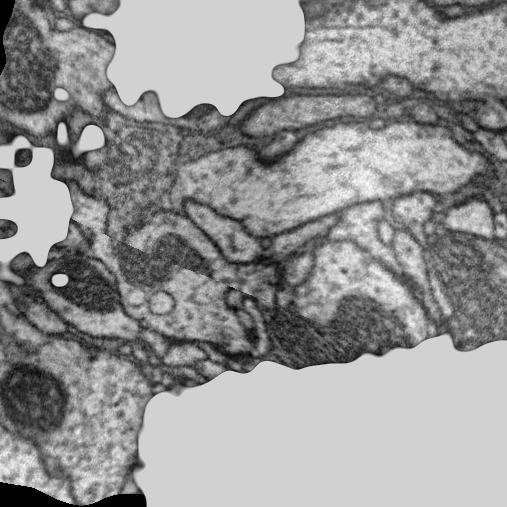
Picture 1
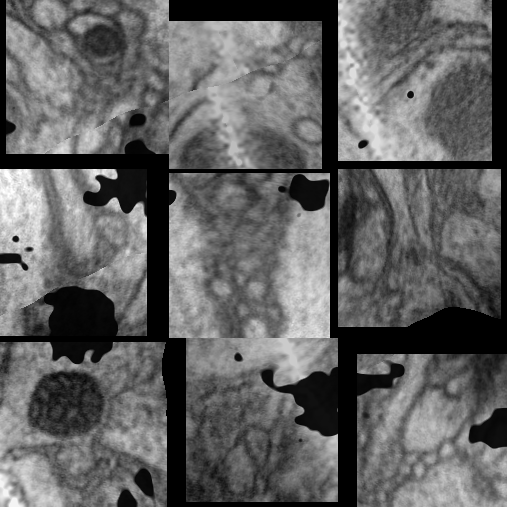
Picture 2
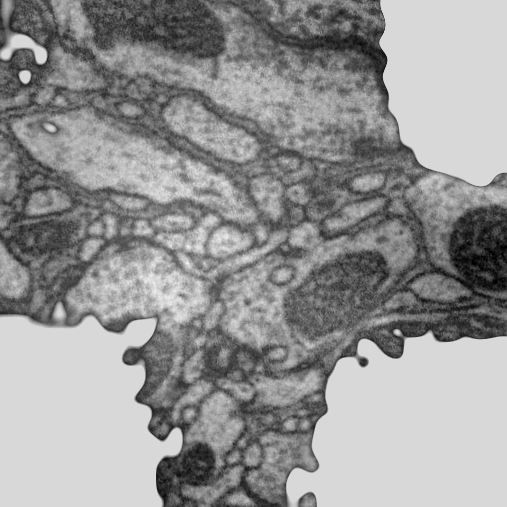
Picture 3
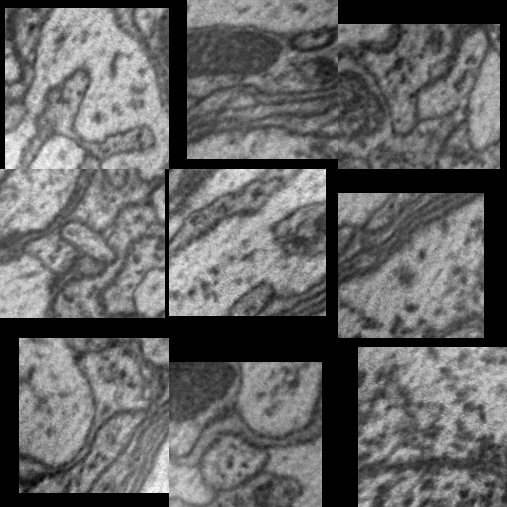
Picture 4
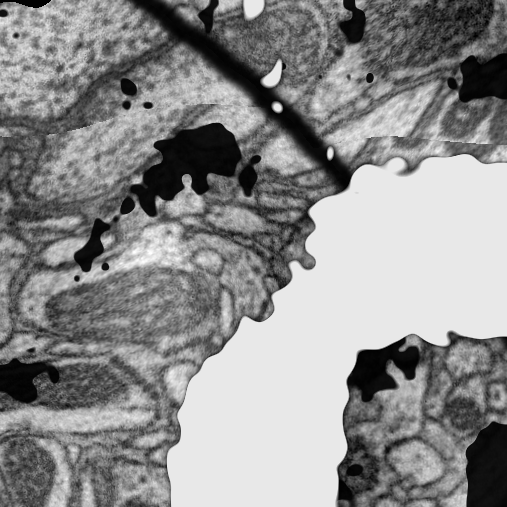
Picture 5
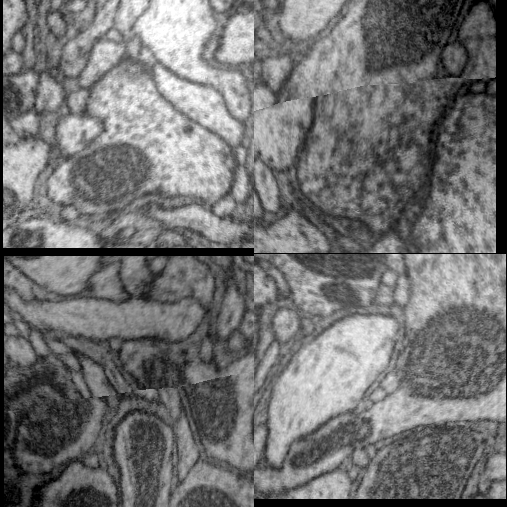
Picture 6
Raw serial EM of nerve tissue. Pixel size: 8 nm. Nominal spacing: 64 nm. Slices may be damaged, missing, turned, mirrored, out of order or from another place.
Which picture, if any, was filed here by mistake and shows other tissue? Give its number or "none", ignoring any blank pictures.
4

